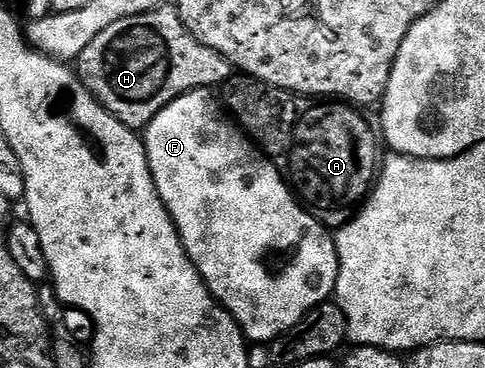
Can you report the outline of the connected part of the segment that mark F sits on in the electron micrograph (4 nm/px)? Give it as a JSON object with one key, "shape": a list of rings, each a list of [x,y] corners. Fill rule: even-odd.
{"shape":[[[199,90],[186,92],[173,102],[169,102],[169,106],[162,108],[153,118],[153,122],[145,129],[147,161],[151,167],[159,196],[162,198],[164,206],[167,207],[171,219],[175,221],[175,231],[179,233],[187,257],[191,259],[193,266],[201,274],[203,283],[211,291],[211,295],[239,323],[239,328],[248,341],[270,342],[277,339],[285,330],[292,328],[297,322],[301,322],[301,318],[306,312],[313,310],[318,304],[326,304],[332,299],[339,273],[339,255],[335,249],[332,233],[320,224],[310,211],[305,210],[304,205],[291,191],[287,181],[283,179],[282,174],[276,170],[275,165],[267,159],[266,155],[230,119],[223,120],[224,113],[221,108],[220,112],[211,94],[204,94]]]}

